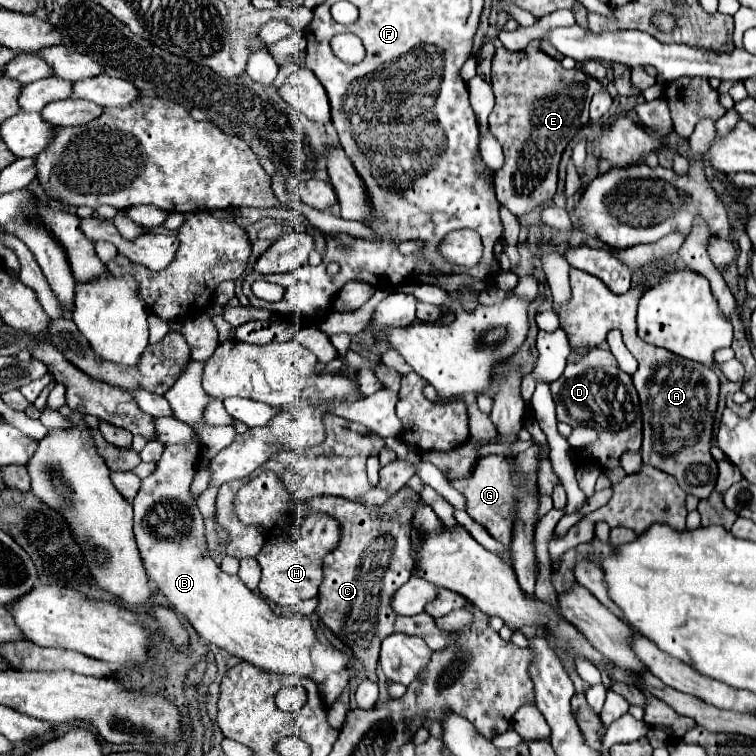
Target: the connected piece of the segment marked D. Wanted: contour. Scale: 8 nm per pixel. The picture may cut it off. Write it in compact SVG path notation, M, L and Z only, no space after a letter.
M594 347L586 357L576 363L568 363L562 377L550 383L550 393L556 403L558 422L572 427L588 425L598 431L596 443L592 447L576 449L576 461L594 463L600 469L614 469L620 465L620 455L626 451L638 451L642 445L642 411L638 403L638 393L632 385L632 377L626 375L614 355L608 349Z

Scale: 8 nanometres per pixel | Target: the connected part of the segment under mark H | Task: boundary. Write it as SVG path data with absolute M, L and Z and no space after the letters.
M318 511L306 513L300 523L292 525L286 533L270 537L256 557L262 569L262 579L258 585L262 597L282 607L294 607L302 599L316 597L322 583L322 559L338 545L338 541L340 523L334 517Z

